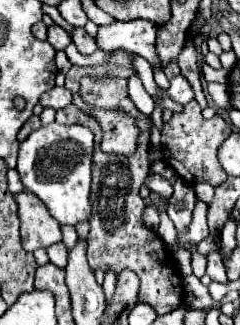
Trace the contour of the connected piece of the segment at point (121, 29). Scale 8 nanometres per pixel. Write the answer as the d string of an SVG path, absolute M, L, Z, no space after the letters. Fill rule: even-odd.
M129 20L129 22L115 22L111 26L99 26L97 32L97 44L101 50L129 50L135 52L139 56L143 56L145 60L151 62L151 66L159 66L159 56L155 50L155 32L157 32L157 24L149 22L149 20Z

